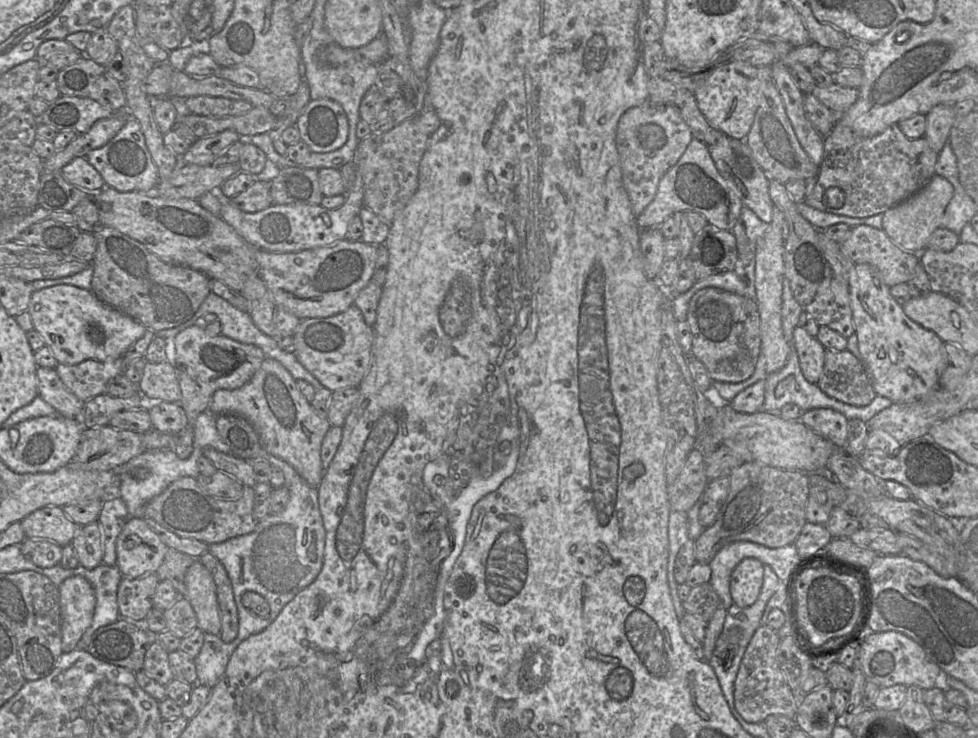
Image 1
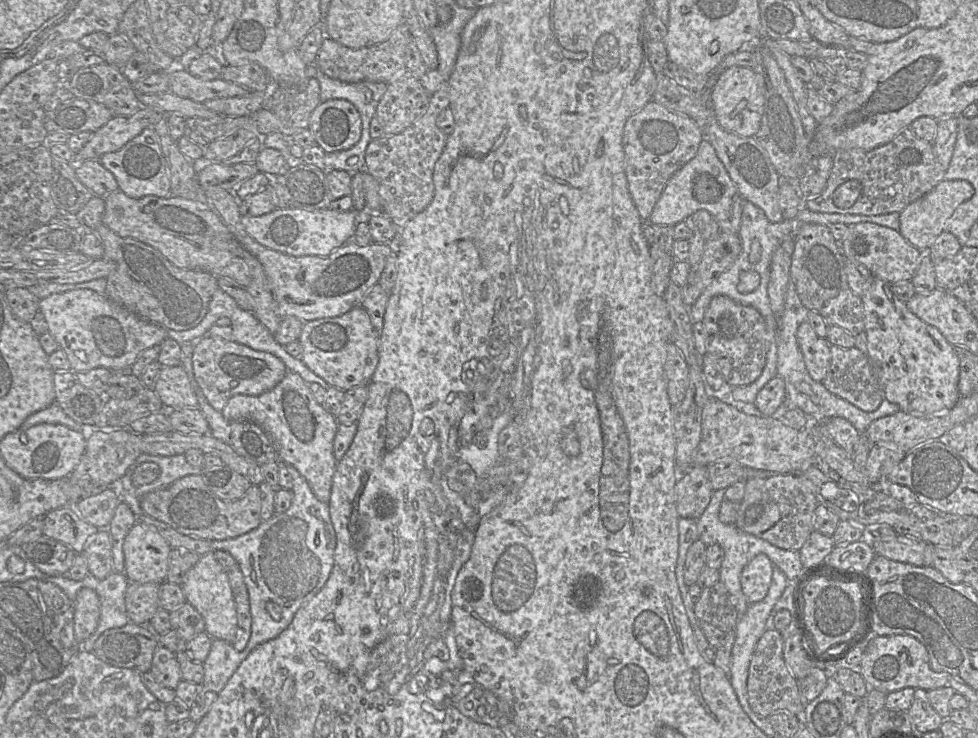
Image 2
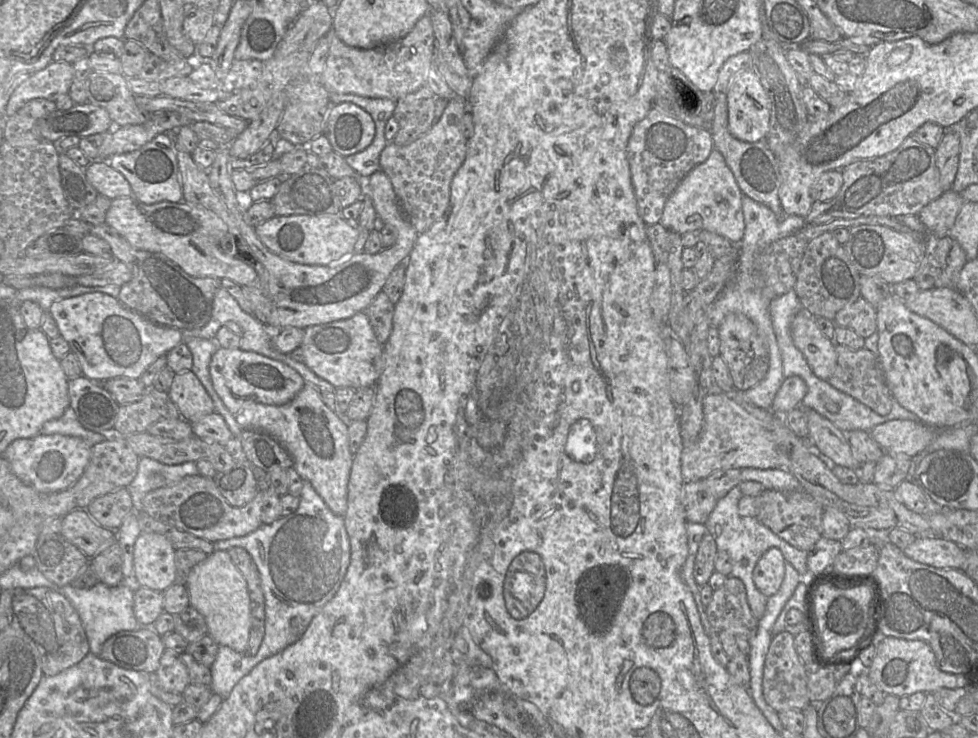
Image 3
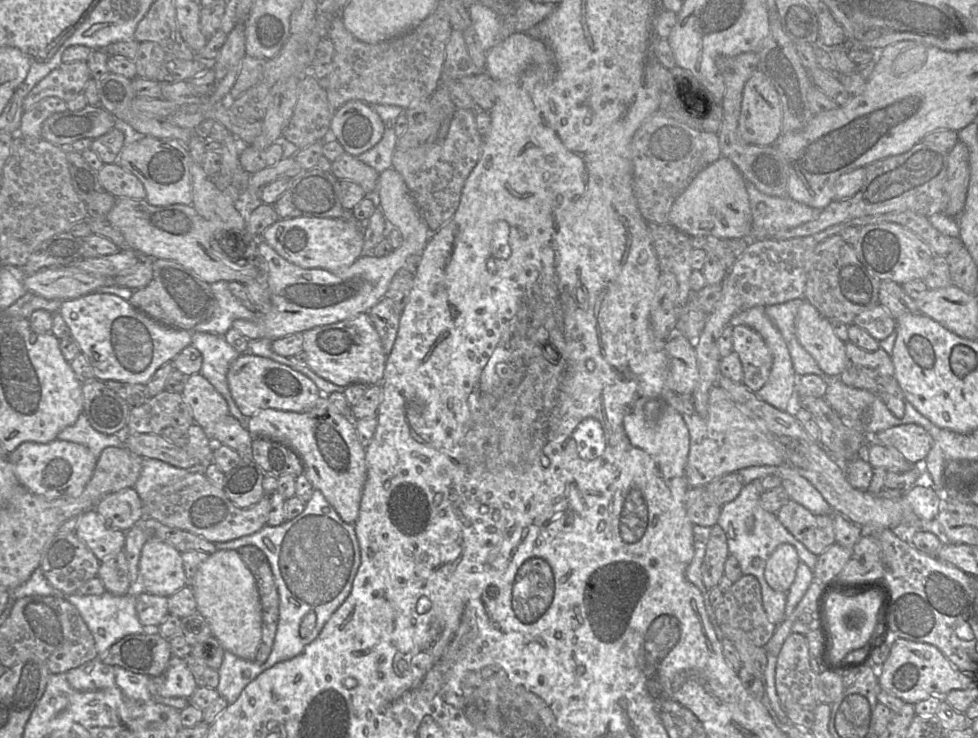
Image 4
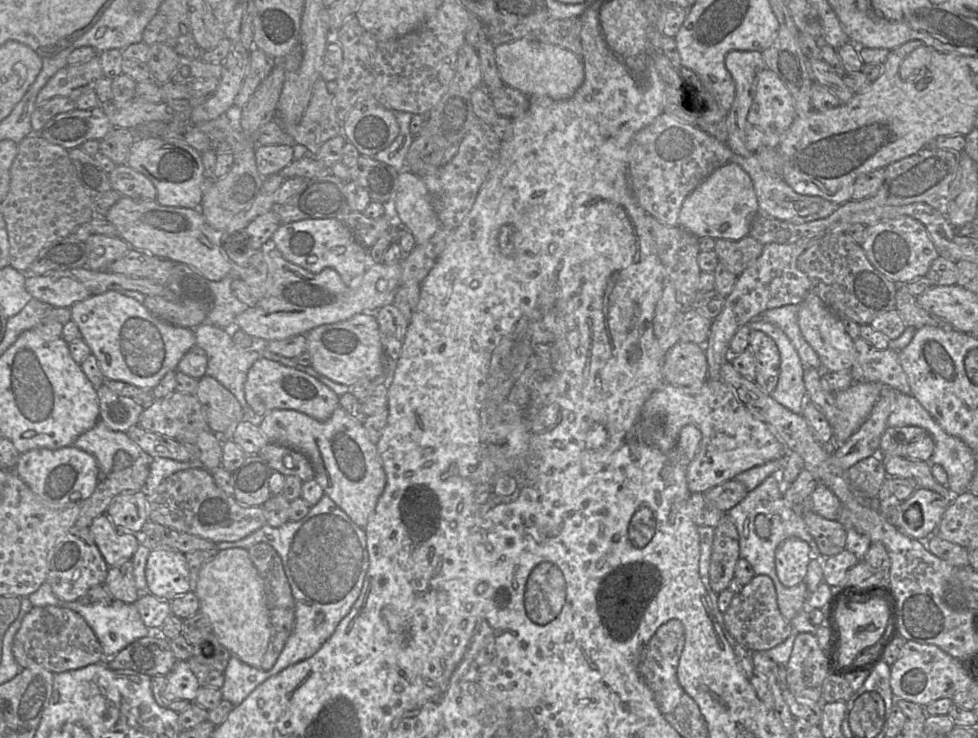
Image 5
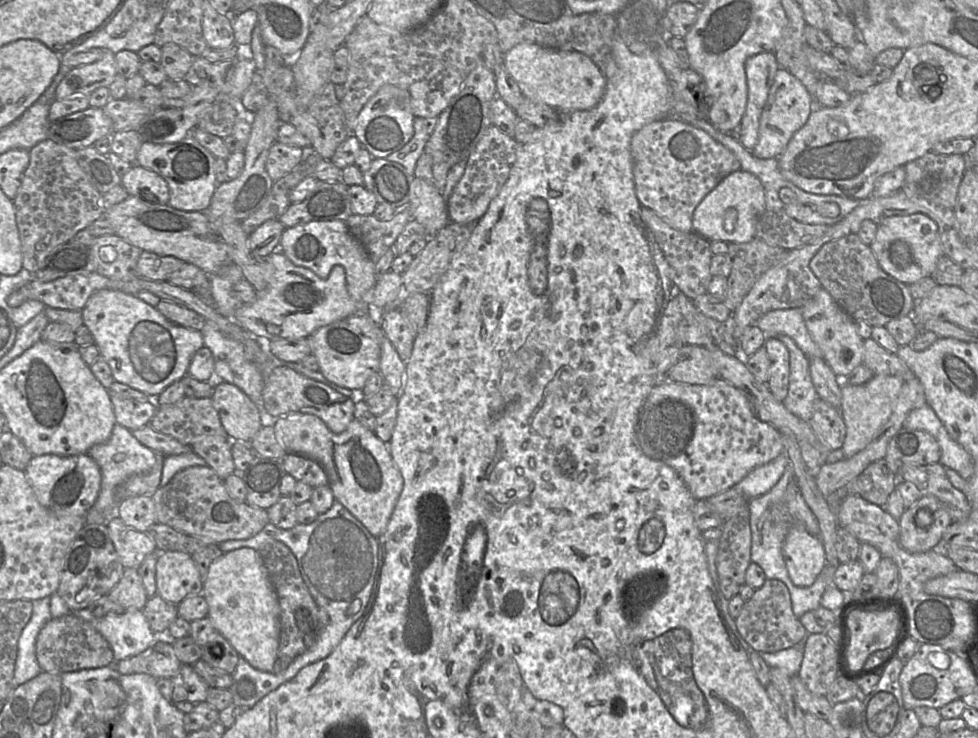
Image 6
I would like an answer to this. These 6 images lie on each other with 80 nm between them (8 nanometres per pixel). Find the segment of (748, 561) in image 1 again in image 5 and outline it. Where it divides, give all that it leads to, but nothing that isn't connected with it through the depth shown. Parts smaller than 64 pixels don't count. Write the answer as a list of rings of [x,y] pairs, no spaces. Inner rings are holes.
[[[794,537],[784,540],[775,553],[775,570],[780,583],[786,587],[803,583],[811,560],[807,542]]]

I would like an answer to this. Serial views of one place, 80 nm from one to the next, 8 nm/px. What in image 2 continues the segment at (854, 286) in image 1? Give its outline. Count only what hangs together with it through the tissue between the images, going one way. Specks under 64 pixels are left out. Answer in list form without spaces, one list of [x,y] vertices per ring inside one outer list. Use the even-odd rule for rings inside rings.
[[[874,277],[870,288],[861,296],[865,312],[865,330],[867,340],[866,353],[869,355],[884,397],[897,404],[901,410],[917,415],[934,415],[950,410],[961,396],[958,388],[959,357],[954,346],[942,333],[913,314],[892,292],[891,284]]]

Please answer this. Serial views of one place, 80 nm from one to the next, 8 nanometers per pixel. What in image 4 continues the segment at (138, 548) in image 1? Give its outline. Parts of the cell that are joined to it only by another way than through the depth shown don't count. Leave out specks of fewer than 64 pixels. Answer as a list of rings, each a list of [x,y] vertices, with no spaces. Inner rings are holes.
[[[147,540],[139,561],[138,588],[169,597],[186,586],[181,552],[156,540]]]

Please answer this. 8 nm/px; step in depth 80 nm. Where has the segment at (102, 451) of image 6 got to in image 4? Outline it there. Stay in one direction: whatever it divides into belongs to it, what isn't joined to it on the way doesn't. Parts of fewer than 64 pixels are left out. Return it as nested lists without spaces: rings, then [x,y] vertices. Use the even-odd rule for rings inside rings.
[[[81,415],[73,425],[63,429],[58,434],[58,439],[84,445],[96,458],[107,447],[127,447],[122,435],[107,435],[96,431],[84,415]]]

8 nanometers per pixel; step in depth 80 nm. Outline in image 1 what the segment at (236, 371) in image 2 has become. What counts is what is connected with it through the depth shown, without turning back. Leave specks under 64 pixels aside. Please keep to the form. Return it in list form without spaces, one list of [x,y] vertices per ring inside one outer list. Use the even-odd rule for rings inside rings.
[[[188,326],[167,342],[167,362],[170,363],[177,374],[181,390],[179,405],[184,409],[190,424],[198,415],[208,410],[212,395],[220,389],[234,390],[246,384],[260,368],[266,357],[265,353],[257,346],[245,344],[228,338],[224,335],[209,335],[197,326]]]

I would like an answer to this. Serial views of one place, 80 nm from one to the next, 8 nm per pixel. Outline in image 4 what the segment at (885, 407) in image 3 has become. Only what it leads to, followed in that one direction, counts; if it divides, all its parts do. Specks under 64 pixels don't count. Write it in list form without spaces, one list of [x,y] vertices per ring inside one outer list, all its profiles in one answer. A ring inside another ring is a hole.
[[[847,341],[846,363],[838,379],[848,387],[866,390],[874,394],[882,400],[896,417],[899,418],[904,415],[906,400],[895,376],[895,368],[891,355],[883,348],[879,348],[876,351],[867,351]]]

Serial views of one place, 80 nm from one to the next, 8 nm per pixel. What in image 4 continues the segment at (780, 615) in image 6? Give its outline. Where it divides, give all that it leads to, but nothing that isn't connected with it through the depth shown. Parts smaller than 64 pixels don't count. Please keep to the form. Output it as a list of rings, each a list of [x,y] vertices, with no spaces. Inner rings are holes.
[[[743,576],[723,594],[722,601],[713,609],[716,627],[723,636],[731,640],[746,641],[757,647],[765,648],[773,637],[778,625],[771,623],[765,612],[761,586],[757,578]]]

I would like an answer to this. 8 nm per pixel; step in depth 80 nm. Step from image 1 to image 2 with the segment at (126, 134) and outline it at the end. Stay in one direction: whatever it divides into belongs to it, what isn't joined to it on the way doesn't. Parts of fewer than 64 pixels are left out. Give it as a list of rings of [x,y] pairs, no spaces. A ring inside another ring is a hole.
[[[153,128],[143,130],[121,149],[104,154],[99,162],[114,175],[119,190],[131,198],[149,195],[163,198],[171,196],[168,162]]]

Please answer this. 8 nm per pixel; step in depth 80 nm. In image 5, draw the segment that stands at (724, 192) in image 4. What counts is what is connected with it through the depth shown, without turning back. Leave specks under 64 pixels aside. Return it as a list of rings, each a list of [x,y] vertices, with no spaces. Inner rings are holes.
[[[729,162],[714,170],[683,202],[679,212],[679,226],[699,238],[738,241],[749,235],[751,224],[758,213],[758,200],[750,176],[739,165]]]

